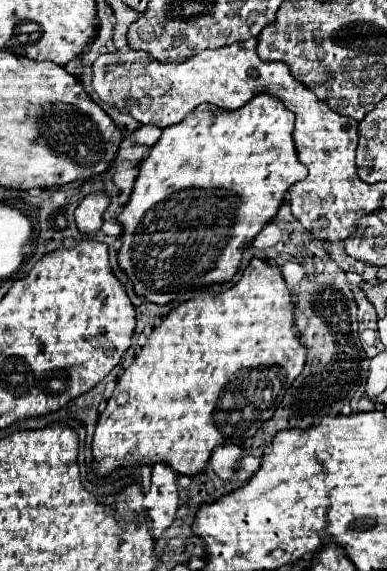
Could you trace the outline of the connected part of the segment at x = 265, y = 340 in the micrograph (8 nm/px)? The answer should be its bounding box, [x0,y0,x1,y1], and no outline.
[93,258,305,476]

